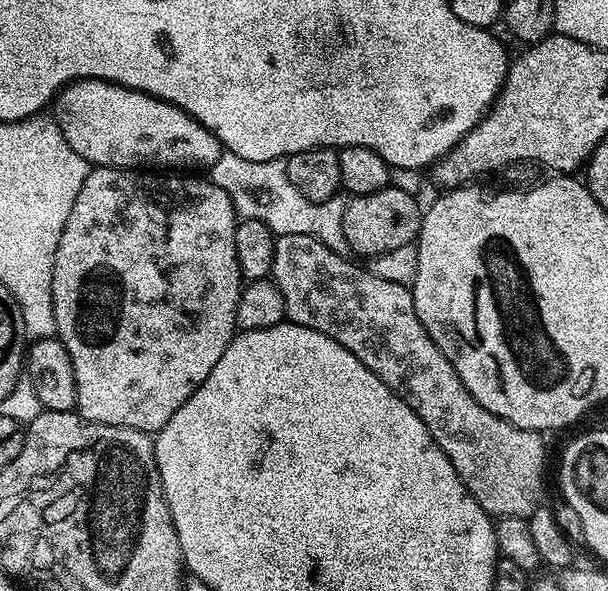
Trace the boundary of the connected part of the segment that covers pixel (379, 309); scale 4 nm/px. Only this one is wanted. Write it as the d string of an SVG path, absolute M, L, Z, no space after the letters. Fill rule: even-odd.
M280 234L274 239L274 259L270 269L272 281L280 288L280 296L284 296L286 318L298 326L312 328L316 332L324 332L324 336L332 336L336 344L348 348L360 364L364 364L420 420L424 420L424 428L436 440L436 444L448 456L452 468L456 468L456 476L468 488L468 492L484 508L486 513L499 518L529 519L539 509L542 498L542 481L546 478L546 446L542 443L543 435L537 430L516 428L505 422L500 416L488 412L471 396L468 388L460 380L456 368L440 352L440 348L428 336L424 324L416 316L414 291L404 284L392 284L392 280L380 280L380 276L371 273L368 268L357 266L354 262L342 258L339 251L320 244L312 236L299 234Z

